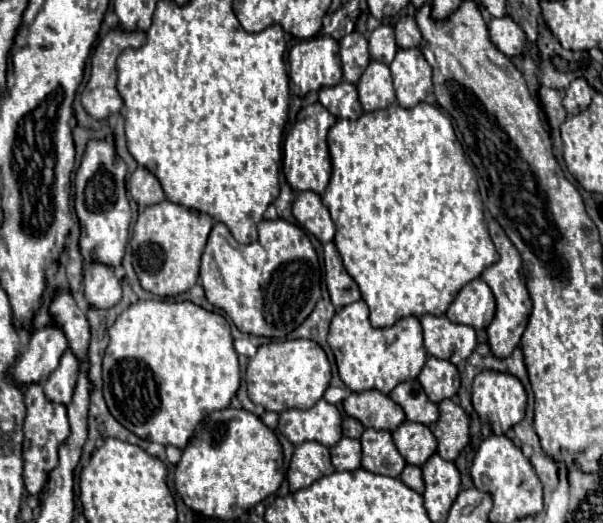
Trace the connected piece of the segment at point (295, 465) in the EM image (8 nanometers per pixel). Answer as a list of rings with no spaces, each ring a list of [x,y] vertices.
[[[308,441],[296,447],[290,469],[288,469],[288,483],[290,491],[304,489],[312,485],[316,479],[334,473],[334,467],[330,463],[330,449],[322,443]]]

